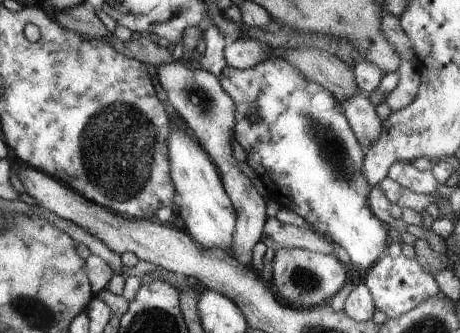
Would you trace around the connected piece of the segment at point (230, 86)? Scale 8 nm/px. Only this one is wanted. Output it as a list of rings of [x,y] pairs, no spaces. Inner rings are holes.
[[[267,58],[249,69],[238,70],[225,65],[218,78],[237,106],[234,141],[246,151],[246,162],[262,180],[269,197],[305,219],[317,233],[341,245],[349,254],[349,263],[356,268],[358,276],[373,268],[381,260],[381,255],[385,255],[387,229],[370,207],[372,186],[366,177],[366,152],[338,98],[283,58]],[[250,111],[257,114],[257,121],[250,122],[251,118],[247,116]]]

